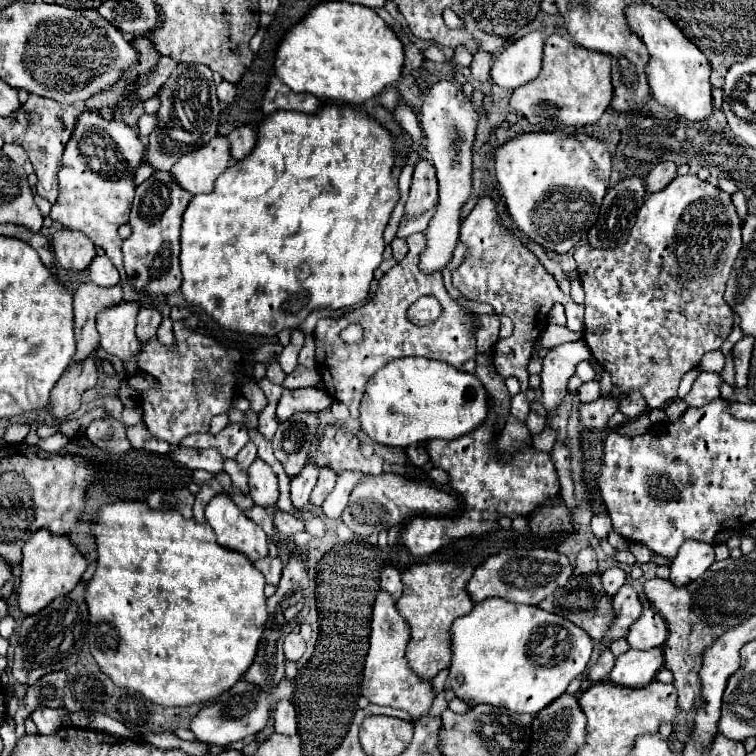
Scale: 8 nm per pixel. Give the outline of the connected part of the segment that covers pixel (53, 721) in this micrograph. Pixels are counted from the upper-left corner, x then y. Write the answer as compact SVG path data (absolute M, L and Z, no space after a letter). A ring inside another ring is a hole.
M37 709L31 713L31 719L41 735L51 735L53 731L57 731L57 727L61 727L61 719L65 715L69 715L69 711L65 709Z

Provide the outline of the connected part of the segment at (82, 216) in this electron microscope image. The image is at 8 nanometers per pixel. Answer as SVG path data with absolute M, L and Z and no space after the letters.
M81 115L73 139L65 147L63 169L59 171L59 199L51 209L51 219L63 223L67 229L85 233L123 275L121 237L117 229L129 223L129 211L135 195L133 173L143 161L145 145L135 129L123 121L105 123L97 115Z

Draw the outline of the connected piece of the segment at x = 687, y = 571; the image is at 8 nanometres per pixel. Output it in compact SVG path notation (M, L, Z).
M687 541L681 549L679 555L671 561L671 577L669 581L675 587L683 587L709 569L709 565L715 561L713 545L709 543L697 543L697 541Z

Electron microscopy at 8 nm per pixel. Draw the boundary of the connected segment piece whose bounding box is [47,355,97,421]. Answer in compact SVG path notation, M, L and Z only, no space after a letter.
M93 355L83 363L75 363L73 367L69 367L51 391L47 405L51 417L55 421L61 421L67 419L71 413L75 413L81 407L83 391L89 389L89 385L95 381L97 381L97 363Z

